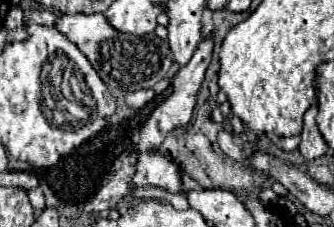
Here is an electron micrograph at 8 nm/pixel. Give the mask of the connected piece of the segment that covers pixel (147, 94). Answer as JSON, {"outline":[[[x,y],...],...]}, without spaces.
{"outline":[[[137,90],[137,92],[131,92],[125,96],[125,102],[127,106],[131,106],[133,110],[141,110],[147,102],[151,102],[155,96],[153,90]]]}

